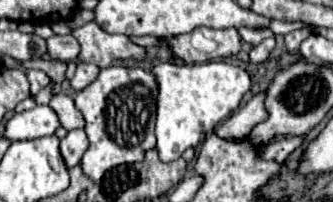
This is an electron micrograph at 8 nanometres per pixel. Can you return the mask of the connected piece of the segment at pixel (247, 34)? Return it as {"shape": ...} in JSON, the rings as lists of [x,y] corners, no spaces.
{"shape":[[[242,27],[242,29],[238,29],[238,33],[240,33],[240,37],[242,37],[244,41],[248,41],[250,45],[258,45],[258,43],[264,41],[266,37],[274,37],[274,33],[272,33],[270,29],[246,29],[246,27]]]}

